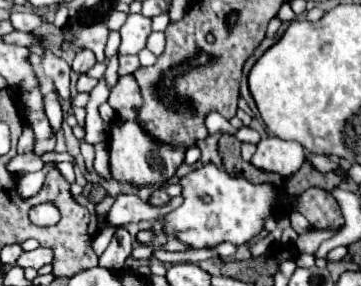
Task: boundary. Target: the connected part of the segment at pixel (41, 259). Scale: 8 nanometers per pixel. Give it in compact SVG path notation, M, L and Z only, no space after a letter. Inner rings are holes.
M38 247L38 249L34 249L34 251L24 251L20 257L18 257L18 261L16 261L16 265L20 265L20 267L34 267L34 269L40 269L42 265L46 265L46 263L52 263L52 259L54 259L54 251L50 251L48 247Z

